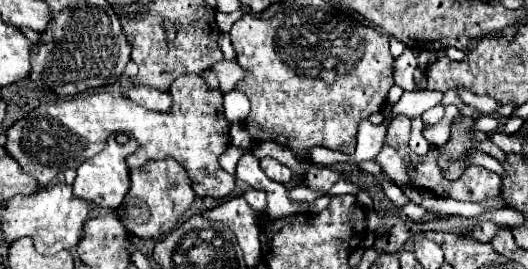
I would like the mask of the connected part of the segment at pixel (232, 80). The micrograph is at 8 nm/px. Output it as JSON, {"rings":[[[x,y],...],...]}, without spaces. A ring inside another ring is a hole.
{"rings":[[[226,59],[220,61],[220,63],[214,63],[212,71],[218,77],[218,85],[220,85],[218,89],[220,89],[220,93],[232,91],[236,87],[236,83],[244,77],[242,67],[236,61],[226,61]]]}

